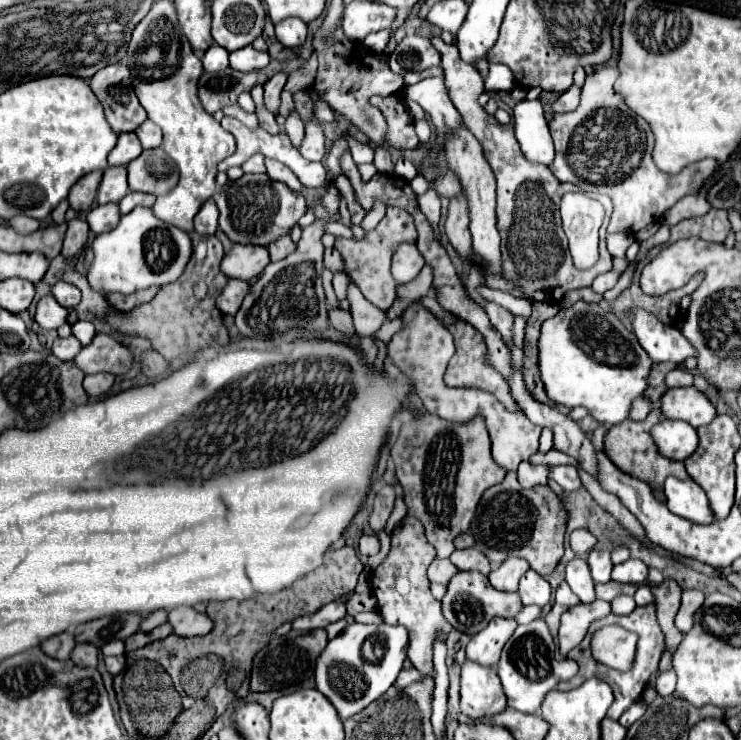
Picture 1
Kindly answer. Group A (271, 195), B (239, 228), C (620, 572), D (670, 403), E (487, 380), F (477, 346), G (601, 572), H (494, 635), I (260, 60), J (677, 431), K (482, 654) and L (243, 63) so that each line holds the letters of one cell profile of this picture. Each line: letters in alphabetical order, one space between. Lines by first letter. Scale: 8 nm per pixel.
A B
C
D
E F
G
H K
I L
J

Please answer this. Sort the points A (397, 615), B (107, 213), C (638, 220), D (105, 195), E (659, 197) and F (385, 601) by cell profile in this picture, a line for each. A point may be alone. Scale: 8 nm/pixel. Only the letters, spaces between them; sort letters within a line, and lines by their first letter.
A F
B
C E
D

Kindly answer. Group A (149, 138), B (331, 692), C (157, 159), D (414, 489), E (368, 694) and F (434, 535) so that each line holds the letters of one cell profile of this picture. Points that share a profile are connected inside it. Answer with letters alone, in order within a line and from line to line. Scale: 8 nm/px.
A
B E
C
D F

